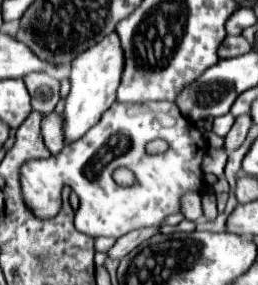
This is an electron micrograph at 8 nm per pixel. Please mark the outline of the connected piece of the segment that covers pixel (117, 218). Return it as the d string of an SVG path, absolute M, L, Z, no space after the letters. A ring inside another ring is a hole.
M159 101L159 103L113 103L113 105L103 113L103 117L99 119L99 123L93 125L79 141L75 141L75 143L71 143L71 145L65 145L59 155L53 155L57 167L49 167L49 169L61 171L63 183L69 185L69 187L77 193L77 197L79 197L79 209L75 211L75 227L77 227L77 231L81 231L81 233L85 233L85 235L89 235L89 237L113 237L113 239L119 239L121 235L125 235L125 233L129 233L129 231L133 231L133 229L141 229L141 227L161 227L169 215L181 211L181 197L183 197L185 193L189 193L189 191L203 191L205 181L203 181L203 173L201 173L201 159L203 159L203 155L205 155L205 149L207 149L207 145L205 145L203 135L179 113L179 109L177 109L175 103L171 103L171 101ZM153 139L163 139L163 141L167 141L169 149L167 149L165 153L149 155L149 153L145 151L145 145L147 145L149 141L153 141ZM115 167L127 167L127 169L133 171L133 175L135 175L133 187L119 187L119 185L115 185L115 181L111 179L111 171L113 171Z

